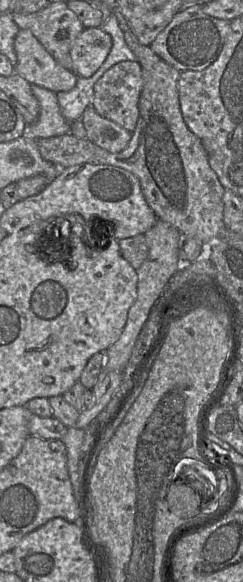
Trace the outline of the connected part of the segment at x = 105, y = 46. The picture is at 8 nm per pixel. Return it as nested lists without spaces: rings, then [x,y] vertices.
[[[101,27],[84,28],[70,49],[72,71],[89,78],[101,67],[112,48],[112,37]]]

